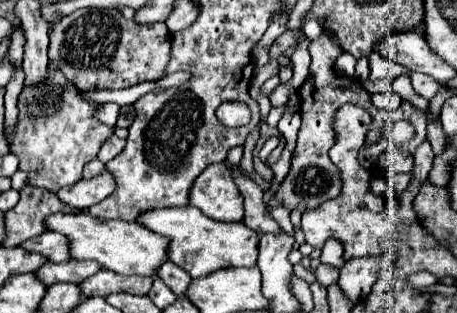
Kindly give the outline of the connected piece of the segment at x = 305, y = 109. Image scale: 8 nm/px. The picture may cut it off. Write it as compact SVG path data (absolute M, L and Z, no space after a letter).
M323 33L317 41L312 41L309 45L311 64L307 81L299 87L299 97L301 97L301 129L297 137L297 155L293 157L291 171L281 183L277 197L283 201L287 209L315 209L327 199L335 199L341 193L341 175L339 169L331 163L327 151L331 149L335 135L333 135L333 115L343 103L353 103L363 109L367 109L373 116L370 130L371 144L376 143L381 131L388 127L383 122L375 119L378 109L371 103L369 93L361 87L361 83L351 81L349 77L341 77L333 71L335 59L343 53L339 47L339 41L331 33Z

